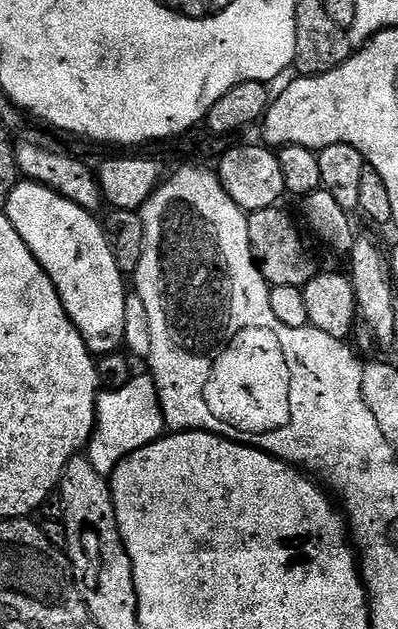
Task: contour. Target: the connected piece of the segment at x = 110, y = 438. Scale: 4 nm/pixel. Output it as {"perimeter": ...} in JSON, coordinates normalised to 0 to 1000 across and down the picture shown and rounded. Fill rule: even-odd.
{"perimeter":[[[372,591],[347,593],[309,617],[246,625],[244,630],[244,680],[214,714],[214,725],[236,739],[239,747],[251,755],[281,758],[286,746],[304,736],[319,723],[337,722],[349,712],[367,711],[369,706],[397,703],[417,688],[415,663],[410,649],[399,636],[394,612],[384,596]]]}

